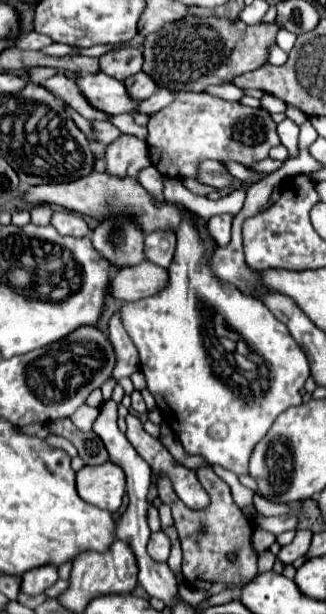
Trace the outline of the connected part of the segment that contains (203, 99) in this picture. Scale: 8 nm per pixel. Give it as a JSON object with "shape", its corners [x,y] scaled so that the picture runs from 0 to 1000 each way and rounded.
{"shape":[[[543,151],[543,161],[457,194],[457,259],[463,269],[506,288],[604,292],[623,259],[727,262],[776,269],[807,262],[825,246],[856,236],[850,200],[831,187],[788,174],[752,174],[727,164],[690,164],[635,151]]]}

